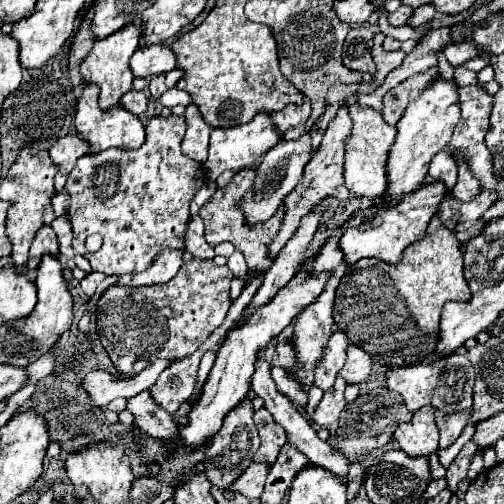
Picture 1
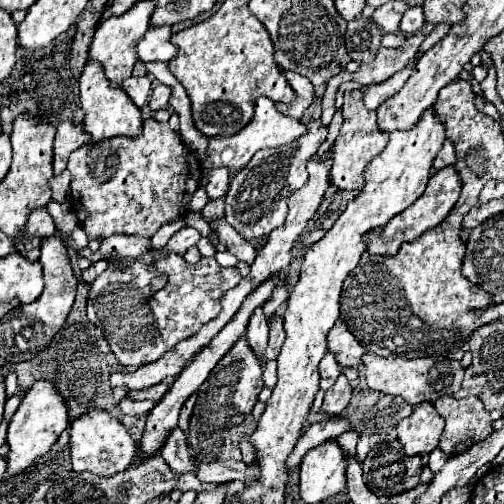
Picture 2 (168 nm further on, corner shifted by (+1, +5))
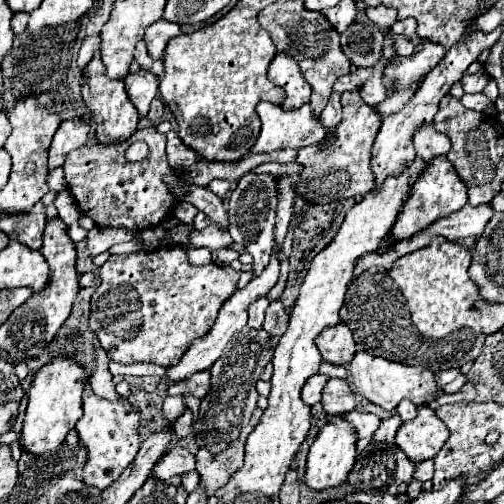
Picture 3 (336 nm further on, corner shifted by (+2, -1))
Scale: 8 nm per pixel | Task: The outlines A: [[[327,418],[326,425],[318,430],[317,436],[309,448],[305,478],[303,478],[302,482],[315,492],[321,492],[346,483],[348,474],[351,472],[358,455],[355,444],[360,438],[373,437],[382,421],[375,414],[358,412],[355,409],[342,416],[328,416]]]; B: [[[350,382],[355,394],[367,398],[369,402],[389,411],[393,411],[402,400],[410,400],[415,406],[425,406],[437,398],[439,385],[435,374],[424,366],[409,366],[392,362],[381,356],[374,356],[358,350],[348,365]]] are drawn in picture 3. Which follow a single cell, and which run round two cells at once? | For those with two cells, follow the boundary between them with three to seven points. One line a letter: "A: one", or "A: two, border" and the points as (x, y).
A: two, border (341, 417), (352, 426), (358, 438)
B: one

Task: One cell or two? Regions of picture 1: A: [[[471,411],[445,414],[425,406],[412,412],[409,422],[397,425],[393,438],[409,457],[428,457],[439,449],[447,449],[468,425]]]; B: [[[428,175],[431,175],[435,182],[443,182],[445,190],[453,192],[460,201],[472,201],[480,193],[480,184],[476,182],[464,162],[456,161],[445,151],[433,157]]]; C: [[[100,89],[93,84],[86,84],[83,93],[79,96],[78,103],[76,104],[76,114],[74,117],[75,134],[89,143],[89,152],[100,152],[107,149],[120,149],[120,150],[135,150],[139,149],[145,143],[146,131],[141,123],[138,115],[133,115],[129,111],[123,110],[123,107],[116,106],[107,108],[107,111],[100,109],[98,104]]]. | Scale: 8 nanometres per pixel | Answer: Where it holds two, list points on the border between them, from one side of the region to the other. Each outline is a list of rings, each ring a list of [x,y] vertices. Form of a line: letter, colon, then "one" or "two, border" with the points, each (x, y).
A: two, border (435, 410), (433, 418), (439, 431), (437, 444), (439, 448)
B: two, border (457, 161), (457, 175), (451, 189), (452, 191)
C: one

